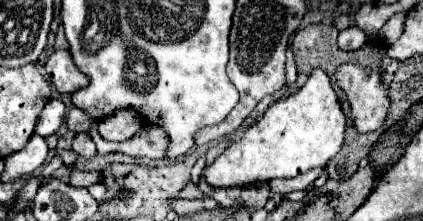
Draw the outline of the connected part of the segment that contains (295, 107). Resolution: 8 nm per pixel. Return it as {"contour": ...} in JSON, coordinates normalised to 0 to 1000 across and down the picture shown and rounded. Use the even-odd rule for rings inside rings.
{"contour":[[[742,312],[714,403],[643,466],[615,548],[553,638],[492,765],[482,810],[511,846],[596,837],[652,801],[700,801],[742,756],[766,756],[809,674],[818,520],[766,312]]]}

